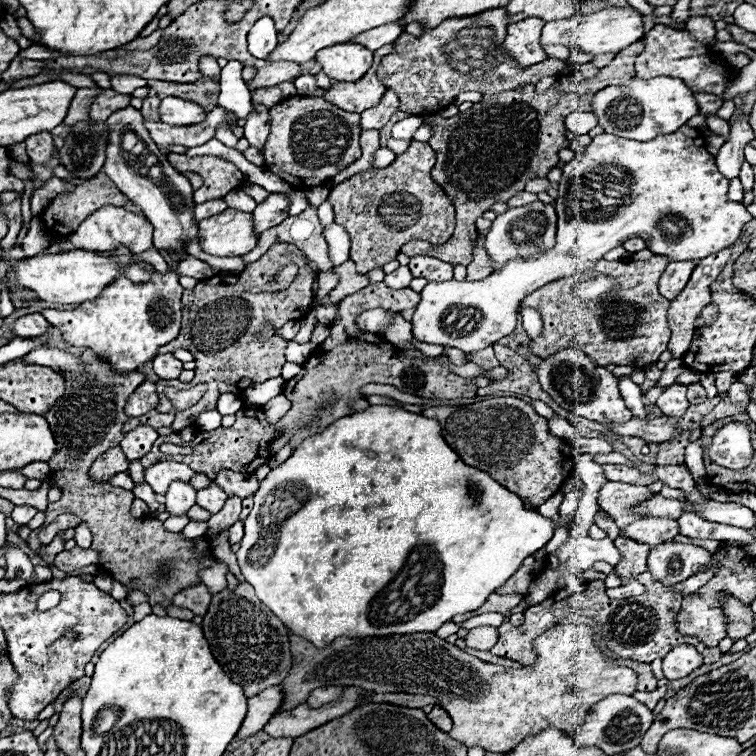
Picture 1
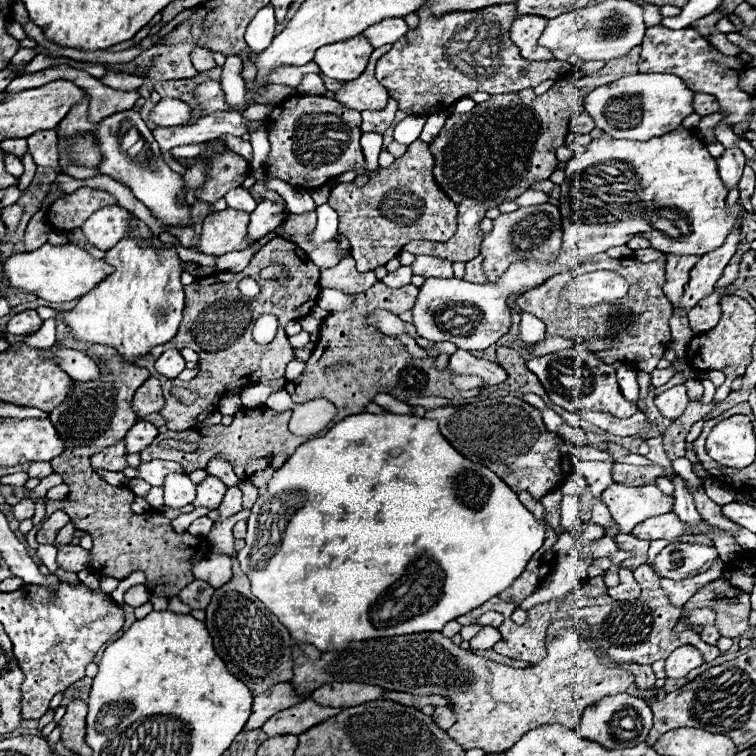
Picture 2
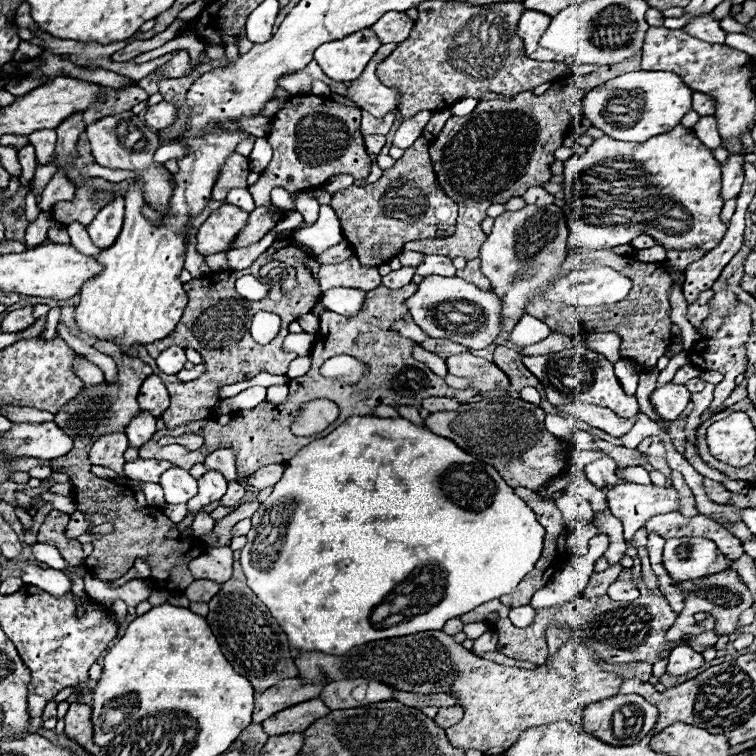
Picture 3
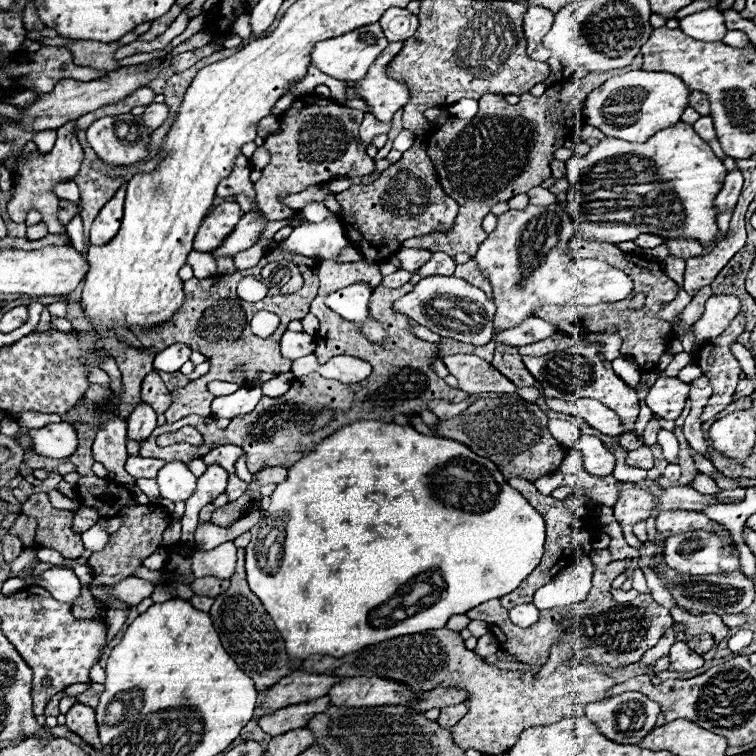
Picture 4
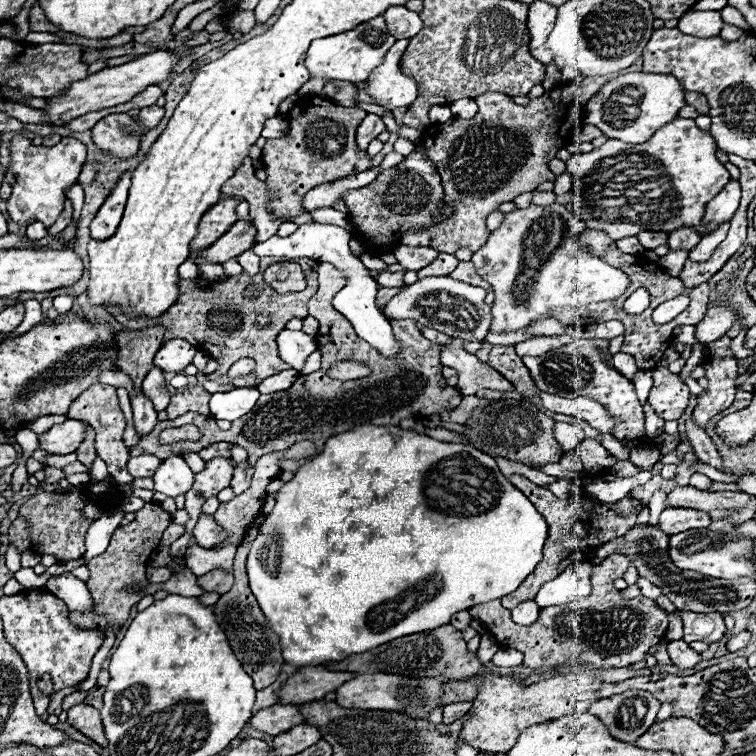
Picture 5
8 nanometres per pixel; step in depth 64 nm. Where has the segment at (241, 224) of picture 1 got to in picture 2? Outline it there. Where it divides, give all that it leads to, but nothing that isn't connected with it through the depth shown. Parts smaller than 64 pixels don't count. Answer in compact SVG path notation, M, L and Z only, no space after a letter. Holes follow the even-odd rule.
M226 208L206 216L198 240L198 252L222 256L234 250L244 250L252 242L246 238L250 214L234 208Z

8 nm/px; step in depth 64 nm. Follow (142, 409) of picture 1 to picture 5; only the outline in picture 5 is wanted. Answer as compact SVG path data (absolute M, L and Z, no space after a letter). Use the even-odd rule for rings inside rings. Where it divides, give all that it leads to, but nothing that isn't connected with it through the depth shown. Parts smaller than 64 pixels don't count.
M152 368L148 372L148 376L144 378L144 384L142 384L142 392L154 402L154 408L160 412L160 410L166 410L166 406L170 404L170 392L166 390L166 380L164 380L164 372L160 368Z

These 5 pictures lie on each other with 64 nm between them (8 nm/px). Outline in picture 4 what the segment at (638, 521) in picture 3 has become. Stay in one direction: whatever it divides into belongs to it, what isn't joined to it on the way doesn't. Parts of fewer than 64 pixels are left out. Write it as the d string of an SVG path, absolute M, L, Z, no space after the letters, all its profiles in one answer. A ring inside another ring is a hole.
M634 484L624 488L618 502L612 506L614 508L614 516L618 518L618 522L624 528L624 536L626 542L630 546L640 546L640 542L636 542L636 536L632 534L634 524L642 518L648 518L654 510L654 498L650 492L644 492L640 488L636 488ZM672 486L666 488L660 502L658 510L668 510L668 508L696 508L702 510L708 504L722 502L722 504L734 504L738 500L734 498L722 498L722 496L710 496L710 494L700 494L692 486ZM644 568L643 572L653 599L665 608L672 609L675 602L670 592L664 588L659 576L651 568Z

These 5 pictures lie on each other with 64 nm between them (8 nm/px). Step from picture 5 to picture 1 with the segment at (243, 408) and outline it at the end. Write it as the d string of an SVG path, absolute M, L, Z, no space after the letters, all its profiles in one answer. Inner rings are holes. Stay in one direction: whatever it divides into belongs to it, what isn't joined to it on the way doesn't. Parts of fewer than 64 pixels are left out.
M272 378L272 380L266 380L254 388L246 388L242 392L242 400L248 408L258 408L262 404L266 404L270 398L278 396L284 388L284 378Z

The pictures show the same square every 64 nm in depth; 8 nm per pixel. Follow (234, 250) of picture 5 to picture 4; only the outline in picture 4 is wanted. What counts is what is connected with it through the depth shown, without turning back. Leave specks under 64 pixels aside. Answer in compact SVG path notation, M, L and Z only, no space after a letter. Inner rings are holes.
M248 212L240 218L240 222L236 224L236 228L224 238L224 242L212 252L214 258L232 258L236 252L248 250L252 244L258 242L258 236L262 232L264 220L262 220L262 212Z

